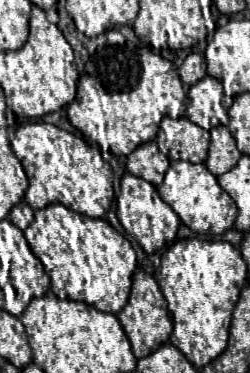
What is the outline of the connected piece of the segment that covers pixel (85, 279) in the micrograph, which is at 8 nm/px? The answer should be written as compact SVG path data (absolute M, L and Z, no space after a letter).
M50 204L48 208L36 210L34 222L24 230L24 236L34 256L40 258L40 262L44 264L44 270L52 280L52 292L60 300L84 302L108 314L118 314L126 306L128 296L130 296L130 286L132 286L132 274L136 270L136 254L134 254L132 244L120 232L116 232L104 218L94 220L62 204Z

